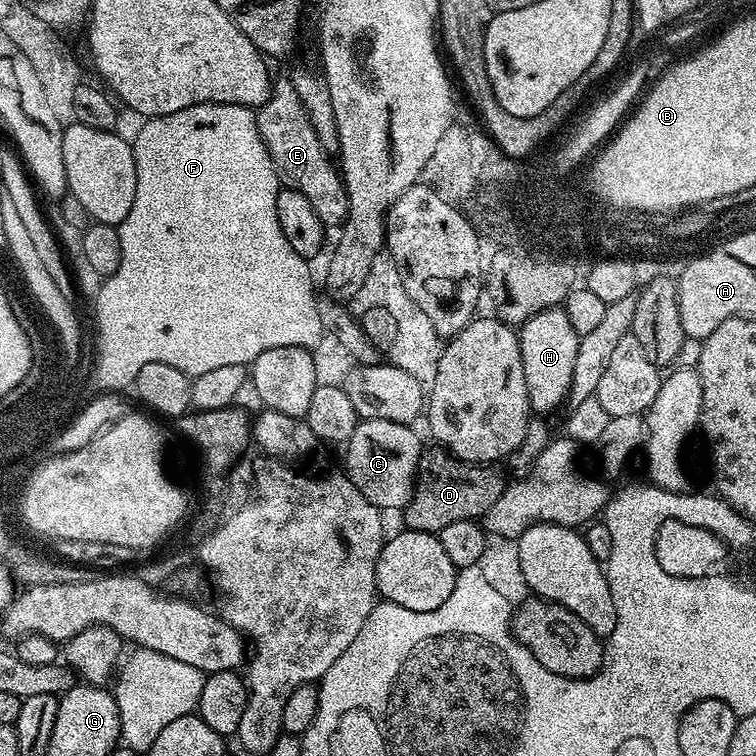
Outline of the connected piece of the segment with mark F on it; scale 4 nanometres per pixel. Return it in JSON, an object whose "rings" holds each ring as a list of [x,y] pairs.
{"rings":[[[195,104],[194,106],[186,106],[186,110],[178,110],[169,116],[153,116],[145,119],[141,124],[144,125],[137,130],[136,140],[133,139],[131,141],[134,162],[136,163],[134,206],[130,206],[130,214],[126,214],[126,218],[118,226],[120,245],[122,246],[122,262],[118,262],[118,270],[114,270],[114,274],[101,283],[104,285],[101,286],[100,293],[96,296],[96,328],[100,331],[100,357],[96,360],[96,384],[100,387],[100,390],[103,390],[105,393],[120,394],[124,392],[123,388],[131,389],[136,383],[138,370],[142,370],[142,366],[146,366],[150,362],[166,362],[166,366],[174,366],[174,370],[182,370],[191,378],[198,374],[206,374],[210,370],[215,370],[221,366],[234,366],[235,364],[251,365],[252,361],[258,358],[258,354],[262,354],[266,350],[274,350],[274,346],[298,346],[299,348],[313,349],[321,337],[316,333],[316,324],[322,324],[317,308],[318,296],[316,296],[315,290],[312,289],[312,272],[308,269],[309,261],[305,257],[294,254],[294,249],[290,247],[290,242],[286,242],[286,238],[282,234],[282,226],[278,226],[276,203],[278,202],[278,194],[282,185],[280,179],[276,177],[270,154],[258,134],[255,111],[250,108],[244,108],[241,104]]]}

